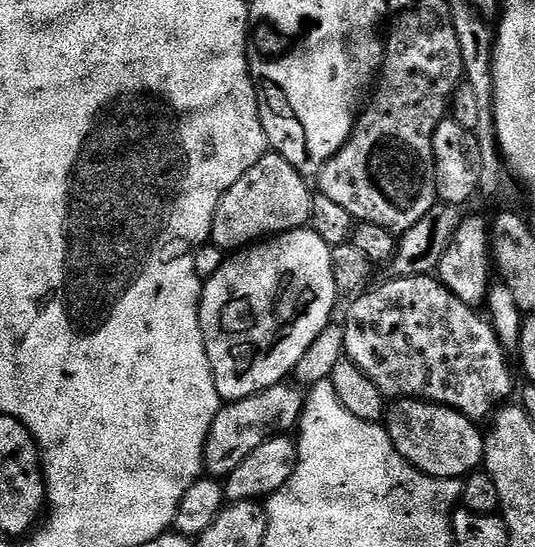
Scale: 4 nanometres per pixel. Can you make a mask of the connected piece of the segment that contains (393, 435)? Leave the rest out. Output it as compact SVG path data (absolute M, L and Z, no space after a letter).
M397 399L387 409L386 427L390 442L419 472L443 480L460 480L475 472L484 463L484 437L473 421L467 420L458 410L428 400Z

